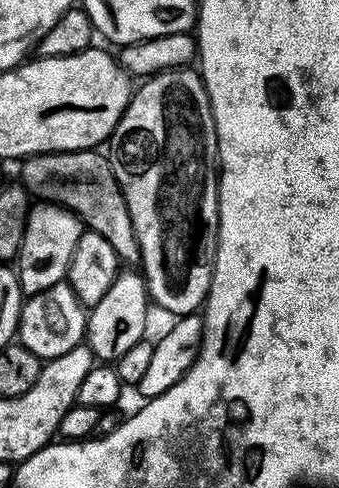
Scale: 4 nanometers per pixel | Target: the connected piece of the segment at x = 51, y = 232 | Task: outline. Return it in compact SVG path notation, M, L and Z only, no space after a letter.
M39 202L36 205L27 213L23 244L17 257L19 281L27 296L49 290L49 286L66 281L73 250L77 250L77 242L85 230L83 221L68 208L50 202Z

